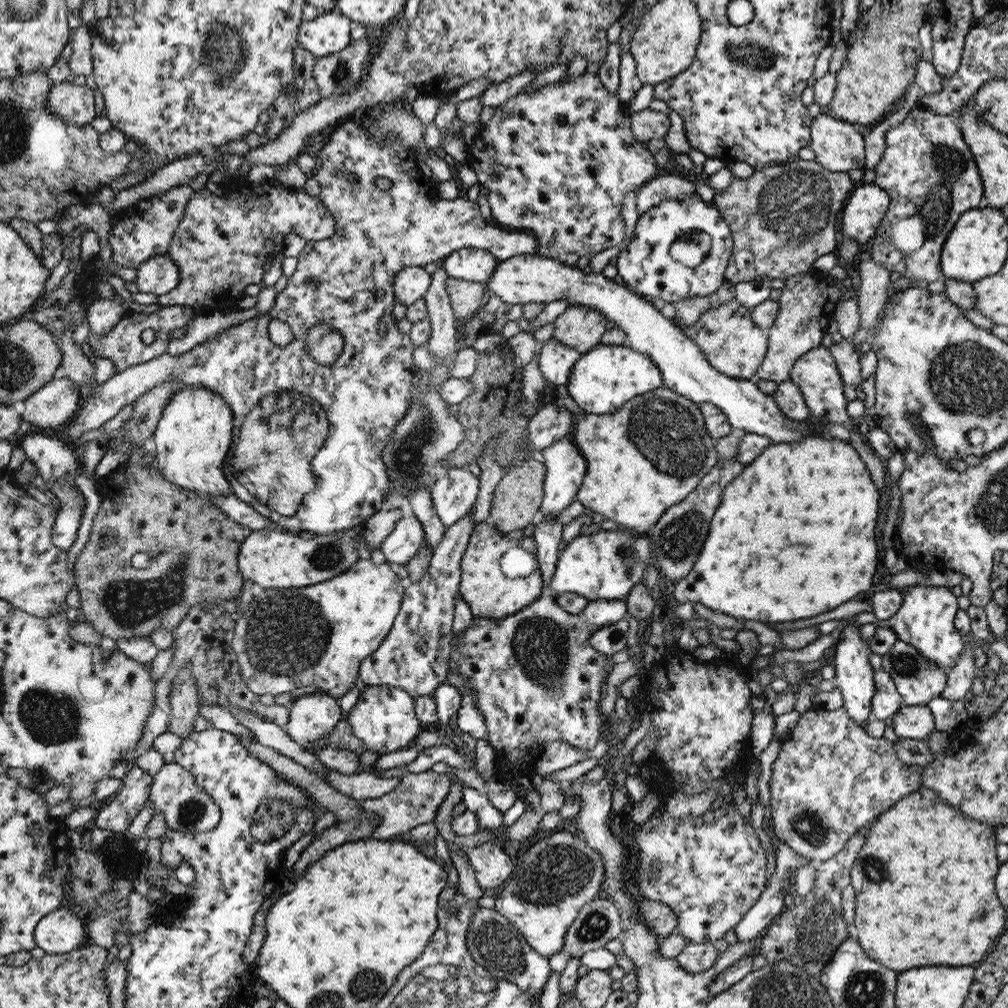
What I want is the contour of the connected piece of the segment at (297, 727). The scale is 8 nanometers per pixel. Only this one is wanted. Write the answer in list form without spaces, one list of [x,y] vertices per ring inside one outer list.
[[[316,691],[313,694],[302,696],[296,699],[289,705],[289,720],[284,725],[285,731],[290,735],[290,738],[299,744],[304,742],[313,742],[320,738],[325,738],[324,734],[334,730],[334,726],[340,720],[340,708],[334,702],[334,698],[330,698],[328,694],[320,694]]]

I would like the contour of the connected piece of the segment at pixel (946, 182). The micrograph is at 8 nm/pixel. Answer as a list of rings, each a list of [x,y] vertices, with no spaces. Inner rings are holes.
[[[912,107],[908,116],[886,130],[886,150],[880,163],[874,168],[876,180],[874,185],[883,188],[891,197],[891,207],[888,208],[887,215],[880,223],[879,232],[873,240],[869,249],[869,256],[873,261],[879,262],[884,269],[896,271],[899,276],[907,277],[912,284],[910,287],[926,287],[940,276],[942,270],[940,266],[941,252],[956,221],[968,210],[979,209],[985,204],[984,186],[974,160],[974,155],[966,145],[961,130],[956,127],[956,116],[958,113],[943,115],[937,112],[924,111],[922,108]],[[918,216],[922,218],[922,234],[920,234],[920,246],[918,250],[908,252],[906,246],[894,246],[900,242],[892,242],[892,234],[896,222],[900,224],[906,218]]]

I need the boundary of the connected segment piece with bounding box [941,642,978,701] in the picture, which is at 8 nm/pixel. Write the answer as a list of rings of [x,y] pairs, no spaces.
[[[975,642],[964,644],[964,651],[956,665],[947,672],[948,684],[941,694],[941,698],[950,701],[968,700],[974,677],[977,675],[975,666]]]

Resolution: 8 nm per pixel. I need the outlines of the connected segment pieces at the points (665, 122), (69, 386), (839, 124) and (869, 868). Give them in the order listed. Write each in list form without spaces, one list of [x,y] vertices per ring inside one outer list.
[[[649,108],[631,113],[631,131],[644,143],[666,136],[670,118],[667,114]]]
[[[57,377],[46,386],[25,399],[23,421],[25,426],[43,430],[56,430],[62,424],[70,422],[74,412],[78,410],[80,395],[78,386],[69,378]]]
[[[824,110],[811,122],[812,144],[816,162],[830,172],[864,170],[864,138],[848,121]]]
[[[920,786],[918,790],[900,799],[890,810],[884,811],[878,819],[869,824],[864,832],[866,842],[852,867],[850,886],[853,887],[856,894],[853,925],[856,926],[856,932],[858,932],[857,940],[860,940],[860,944],[864,944],[864,948],[868,948],[868,956],[872,956],[872,960],[880,960],[880,964],[884,964],[886,968],[892,968],[897,973],[908,970],[908,968],[916,968],[916,966],[948,966],[948,964],[966,964],[968,966],[974,962],[979,963],[1005,932],[1004,922],[1006,922],[1006,910],[1002,907],[994,890],[994,878],[1001,863],[996,857],[997,842],[992,827],[951,807],[938,794],[935,798],[932,797],[931,788]]]

